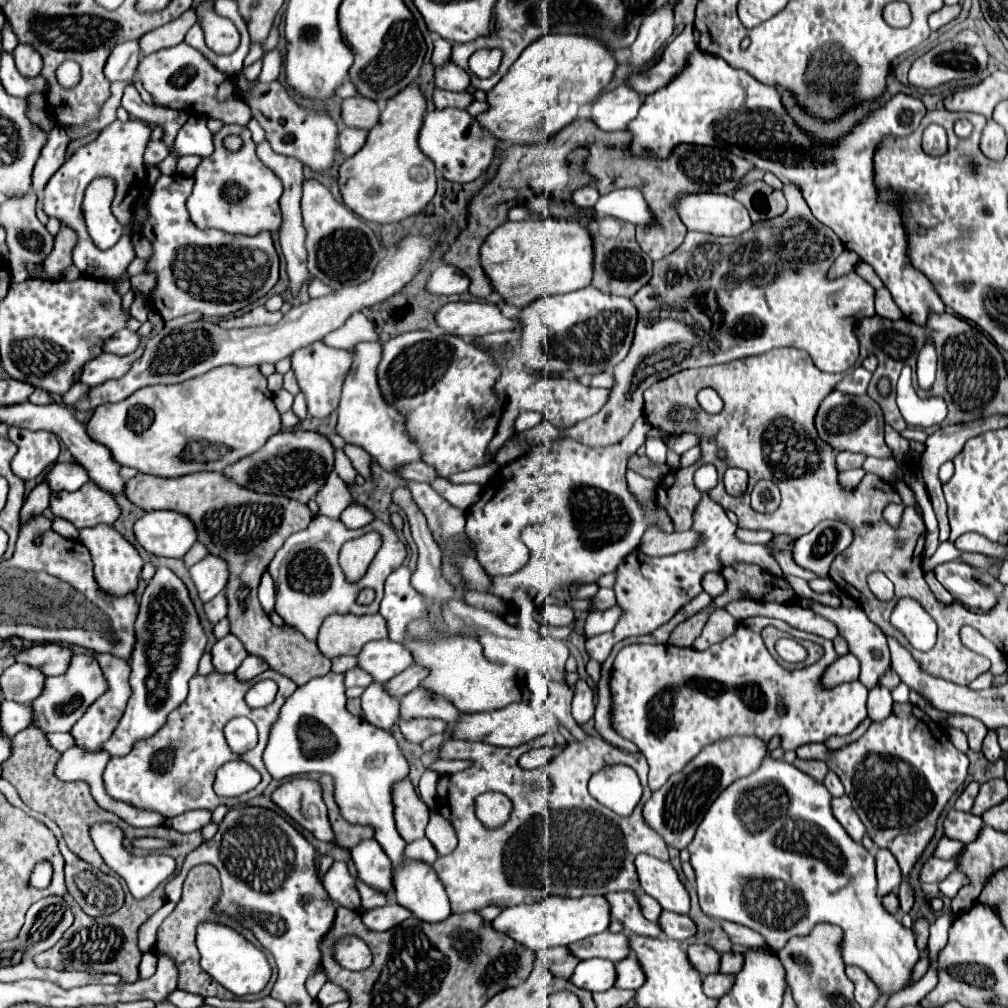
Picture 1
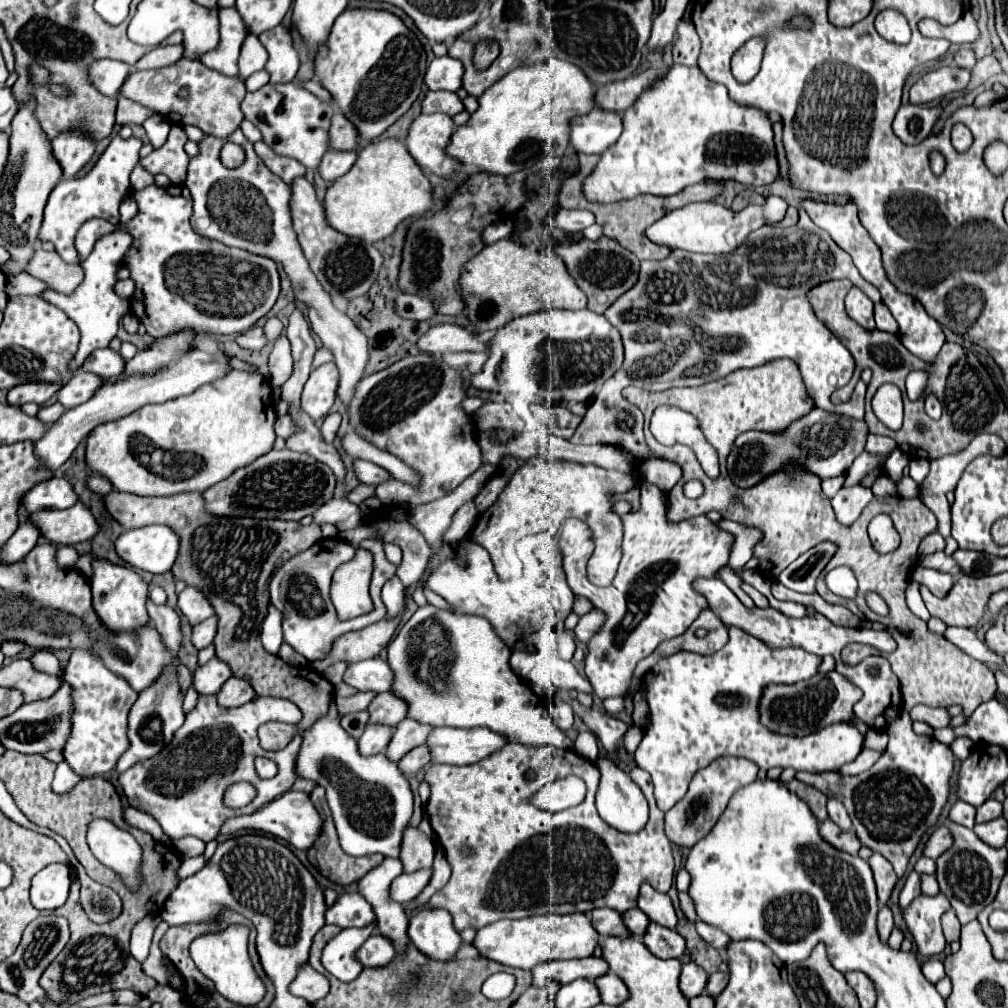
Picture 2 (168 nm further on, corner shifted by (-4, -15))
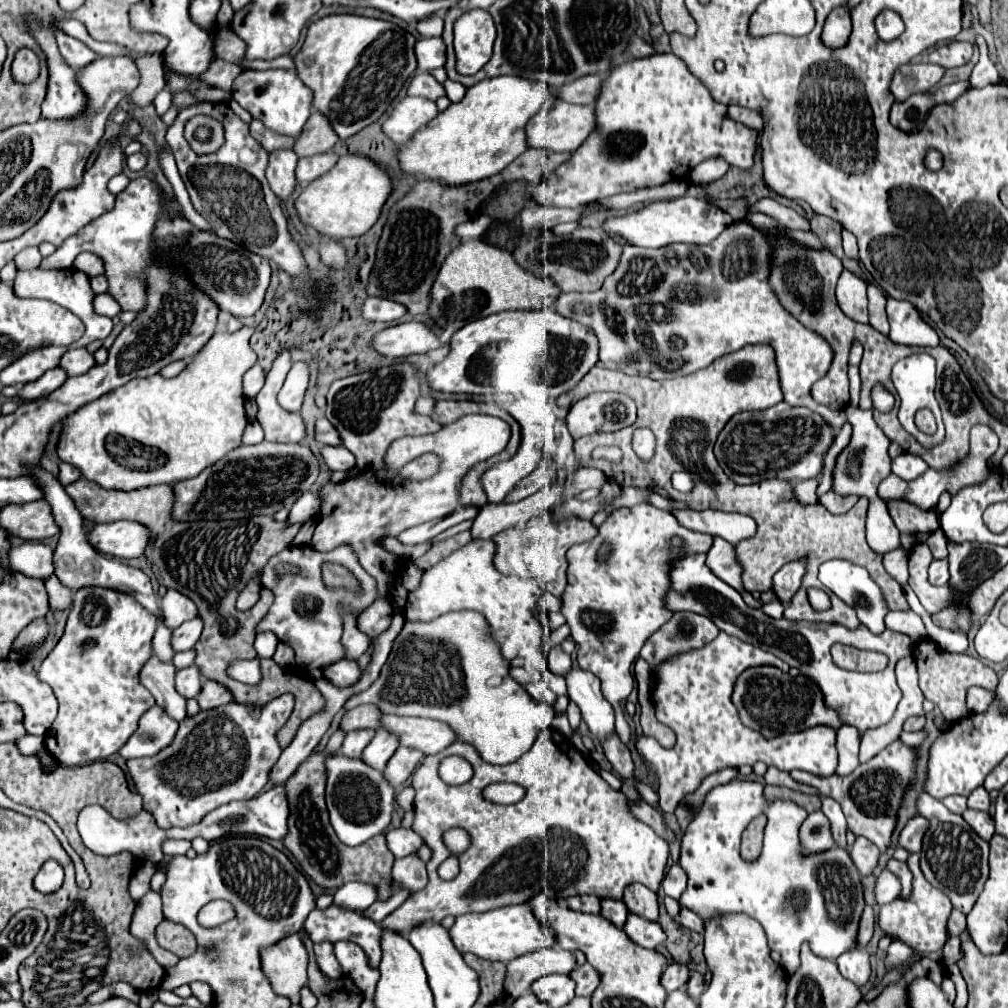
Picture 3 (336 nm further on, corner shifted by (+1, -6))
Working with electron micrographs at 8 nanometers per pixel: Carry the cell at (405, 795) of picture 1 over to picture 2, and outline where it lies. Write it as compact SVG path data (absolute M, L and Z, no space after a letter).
M406 827L402 839L400 859L404 863L406 873L414 873L420 869L430 869L434 859L434 843L430 837L420 833L416 827Z

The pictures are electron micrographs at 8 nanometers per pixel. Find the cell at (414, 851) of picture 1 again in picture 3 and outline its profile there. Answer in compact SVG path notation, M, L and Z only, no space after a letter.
M349 882L341 886L335 896L335 904L353 910L367 910L373 902L377 902L377 886L369 886L363 882Z

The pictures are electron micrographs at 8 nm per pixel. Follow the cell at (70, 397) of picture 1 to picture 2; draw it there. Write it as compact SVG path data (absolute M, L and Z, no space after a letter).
M57 402L51 406L40 407L36 417L44 423L54 423L65 413L65 411L65 407Z

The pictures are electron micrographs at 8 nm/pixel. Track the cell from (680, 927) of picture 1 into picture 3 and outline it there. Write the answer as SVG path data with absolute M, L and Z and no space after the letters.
M629 914L627 924L623 928L627 932L627 936L643 946L643 948L657 948L665 942L665 934L661 930L659 922L649 922L645 918L637 918L637 914Z

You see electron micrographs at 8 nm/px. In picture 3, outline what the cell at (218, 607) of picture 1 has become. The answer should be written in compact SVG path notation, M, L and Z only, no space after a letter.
M193 618L189 622L183 622L177 630L173 630L173 650L179 652L179 650L189 650L195 646L197 638L201 636L201 630L203 630L203 622L201 618Z

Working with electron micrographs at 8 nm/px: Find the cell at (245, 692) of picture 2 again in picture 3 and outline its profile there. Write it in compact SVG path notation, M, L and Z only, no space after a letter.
M205 678L201 694L197 696L197 700L199 700L201 710L211 710L211 708L217 708L221 704L233 702L233 694L229 694L229 690L225 690L225 686L221 686L219 682Z

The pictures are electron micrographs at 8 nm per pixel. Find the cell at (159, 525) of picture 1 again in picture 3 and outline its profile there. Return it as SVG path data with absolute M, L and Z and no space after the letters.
M119 520L111 524L97 524L89 534L89 542L101 554L115 558L141 558L151 542L149 528L141 522Z

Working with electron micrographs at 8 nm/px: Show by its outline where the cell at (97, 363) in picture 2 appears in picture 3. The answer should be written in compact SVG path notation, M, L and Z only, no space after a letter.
M71 348L61 358L61 368L67 370L69 376L79 376L89 372L95 366L95 356L87 348Z

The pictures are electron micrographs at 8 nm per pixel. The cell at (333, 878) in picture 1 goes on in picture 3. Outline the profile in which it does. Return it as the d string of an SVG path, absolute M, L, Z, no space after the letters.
M329 906L325 910L315 908L303 928L313 942L323 942L323 940L351 940L357 942L365 954L369 956L369 964L373 968L379 966L381 960L381 926L367 918L363 912L357 910L341 910L341 906Z

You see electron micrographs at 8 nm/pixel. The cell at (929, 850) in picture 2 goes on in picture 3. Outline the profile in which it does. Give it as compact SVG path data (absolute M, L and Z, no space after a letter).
M923 816L911 818L911 820L907 822L907 826L901 830L899 844L901 844L903 848L907 848L909 852L919 852L927 828L929 828L929 820L927 820L927 818L923 818Z

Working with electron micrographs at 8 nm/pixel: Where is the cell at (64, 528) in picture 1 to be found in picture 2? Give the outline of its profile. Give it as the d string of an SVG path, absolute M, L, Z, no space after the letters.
M56 547L56 565L60 569L72 567L74 559L78 559L78 551L74 547Z

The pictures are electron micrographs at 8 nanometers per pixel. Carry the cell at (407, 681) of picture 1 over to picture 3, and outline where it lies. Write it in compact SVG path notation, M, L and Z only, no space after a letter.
M363 704L363 706L357 706L349 712L345 712L343 720L341 720L341 728L345 732L351 732L351 730L359 730L359 728L377 728L377 722L381 722L381 712L377 710L377 706L373 704Z

